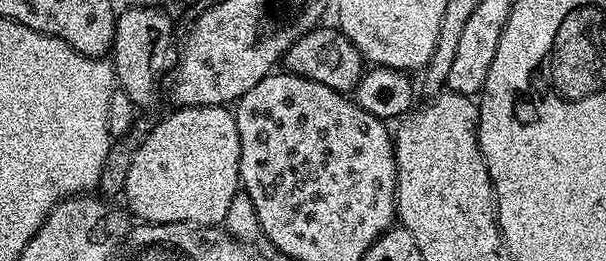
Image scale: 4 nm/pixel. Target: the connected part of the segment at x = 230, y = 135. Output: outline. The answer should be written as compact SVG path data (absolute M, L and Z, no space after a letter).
M226 106L221 107L179 107L175 109L175 112L172 113L168 119L163 119L160 123L156 122L154 126L152 126L151 130L147 132L145 138L143 138L142 145L137 149L137 153L133 153L133 165L129 165L129 177L125 177L125 189L122 194L127 198L126 206L129 208L130 214L135 214L137 218L136 220L142 221L143 223L198 223L200 225L219 225L224 221L223 218L226 217L227 214L231 211L231 206L235 203L235 194L240 194L241 186L239 179L239 158L241 157L241 141L238 139L238 129L237 129L237 121L235 120L234 114Z

